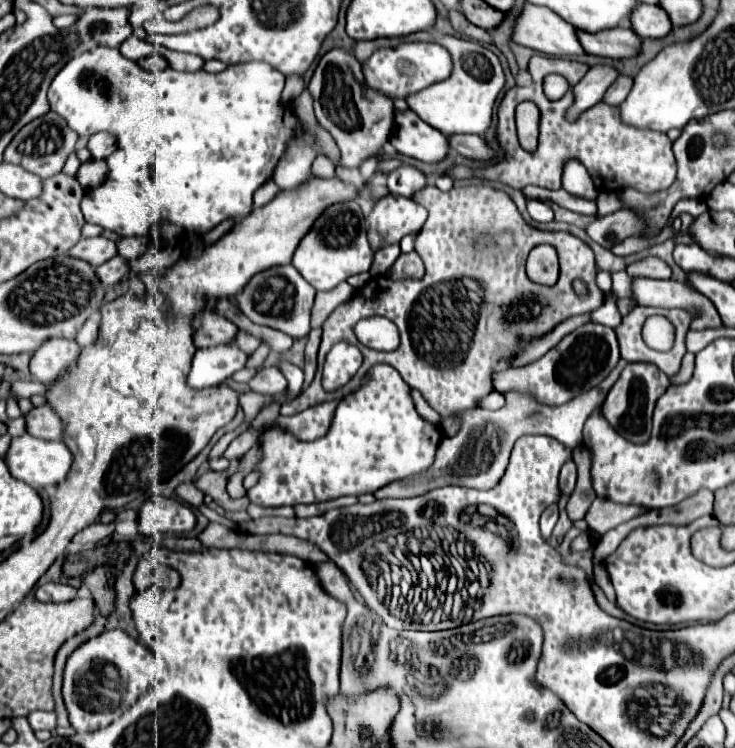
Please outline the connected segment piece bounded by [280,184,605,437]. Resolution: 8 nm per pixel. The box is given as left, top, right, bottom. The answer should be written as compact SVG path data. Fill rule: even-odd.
M427 184L417 194L413 194L413 202L429 210L427 222L415 236L415 250L425 262L425 276L419 280L373 278L363 288L359 288L349 302L337 306L337 310L333 310L323 326L319 370L315 380L295 400L281 404L281 415L293 416L319 402L343 398L359 384L369 368L375 364L389 364L411 388L417 388L423 394L423 398L442 417L441 428L445 435L452 437L460 429L462 410L477 408L479 400L493 392L493 374L511 368L523 344L545 336L567 318L592 312L604 303L605 294L596 284L597 269L593 250L567 232L545 232L531 228L519 214L515 202L503 190L477 184L453 186L449 192L441 192L437 186ZM539 244L551 244L559 252L561 276L553 286L537 284L527 278L527 254ZM475 280L481 286L481 302L477 302L477 310ZM575 280L585 282L587 294L579 296L575 292ZM521 300L525 300L529 306L529 320L507 322L503 306ZM367 316L385 316L395 322L401 336L397 350L389 354L379 352L365 348L355 338L355 322ZM339 340L359 344L365 360L355 378L351 378L343 388L325 392L321 386L321 364L329 348Z

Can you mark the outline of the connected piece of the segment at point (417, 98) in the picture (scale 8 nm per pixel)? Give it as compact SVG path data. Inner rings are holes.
M443 36L439 40L439 44L443 44L451 52L455 70L453 70L451 78L437 82L433 86L421 90L419 94L407 96L409 108L423 122L441 130L441 134L445 134L445 136L485 134L491 126L493 104L505 86L505 74L503 74L499 58L489 48L481 46L479 42L471 42L471 40L455 38L455 36Z

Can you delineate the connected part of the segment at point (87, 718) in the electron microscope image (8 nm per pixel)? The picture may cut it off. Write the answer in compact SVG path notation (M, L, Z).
M109 630L91 638L69 656L65 666L63 698L71 726L77 732L93 732L109 726L149 690L149 684L153 686L153 680L165 680L165 674L165 660L123 630Z

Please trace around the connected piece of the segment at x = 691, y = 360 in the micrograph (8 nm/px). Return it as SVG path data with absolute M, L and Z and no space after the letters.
M686 352L682 359L680 371L671 377L673 385L683 384L690 380L695 367L695 355L691 352Z

